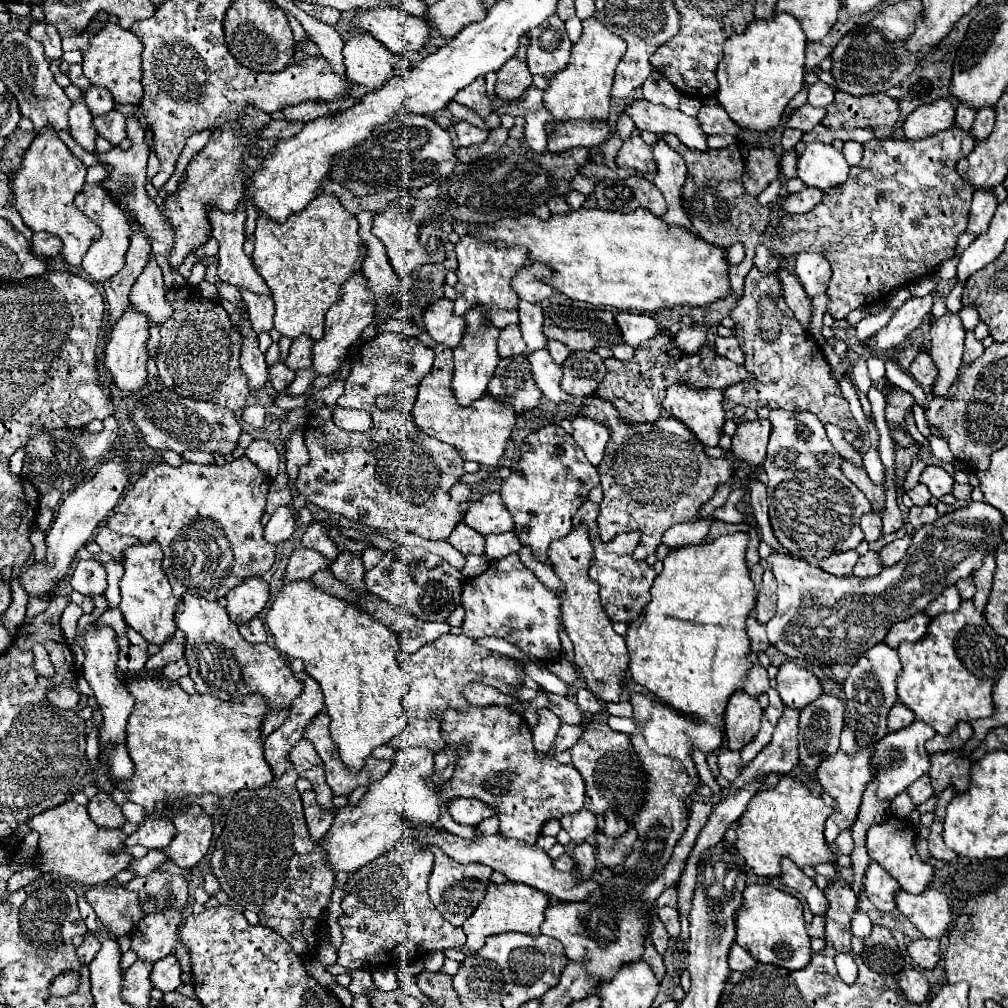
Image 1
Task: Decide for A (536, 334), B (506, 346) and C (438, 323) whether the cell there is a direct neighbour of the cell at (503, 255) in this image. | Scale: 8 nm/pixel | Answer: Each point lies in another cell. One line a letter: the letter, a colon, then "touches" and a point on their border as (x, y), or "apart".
A: touches (518, 311)
B: touches (509, 323)
C: touches (455, 312)

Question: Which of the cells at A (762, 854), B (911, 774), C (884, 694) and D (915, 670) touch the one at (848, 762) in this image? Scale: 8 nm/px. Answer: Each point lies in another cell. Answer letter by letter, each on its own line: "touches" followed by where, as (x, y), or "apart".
A: touches (824, 825)
B: touches (870, 761)
C: touches (864, 745)
D: apart

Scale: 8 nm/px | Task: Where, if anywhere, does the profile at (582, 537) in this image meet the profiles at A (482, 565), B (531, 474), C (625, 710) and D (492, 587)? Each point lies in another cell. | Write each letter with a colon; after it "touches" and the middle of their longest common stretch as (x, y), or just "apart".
A: apart
B: touches (552, 541)
C: touches (614, 701)
D: touches (559, 610)

